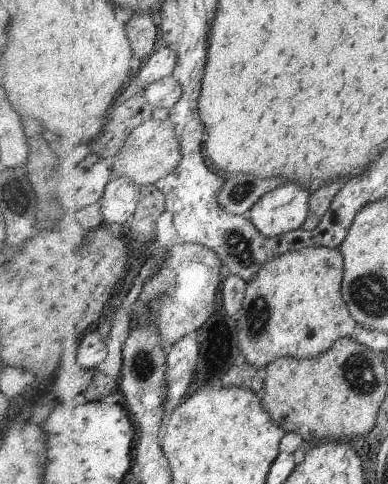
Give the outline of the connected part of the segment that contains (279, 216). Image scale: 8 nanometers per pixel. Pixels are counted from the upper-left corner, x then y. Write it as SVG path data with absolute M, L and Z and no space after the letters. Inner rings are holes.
M287 182L265 195L248 217L268 237L284 236L302 229L311 216L311 195L314 191L303 184Z

